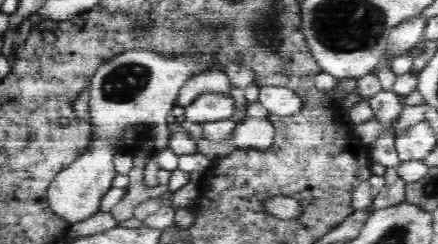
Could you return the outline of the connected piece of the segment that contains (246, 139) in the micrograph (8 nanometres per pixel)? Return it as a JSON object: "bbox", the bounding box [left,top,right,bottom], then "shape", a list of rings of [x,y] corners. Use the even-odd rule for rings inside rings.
{"bbox":[234,118,274,150],"shape":[[[245,118],[234,137],[241,149],[267,150],[273,145],[274,127],[268,118]]]}

